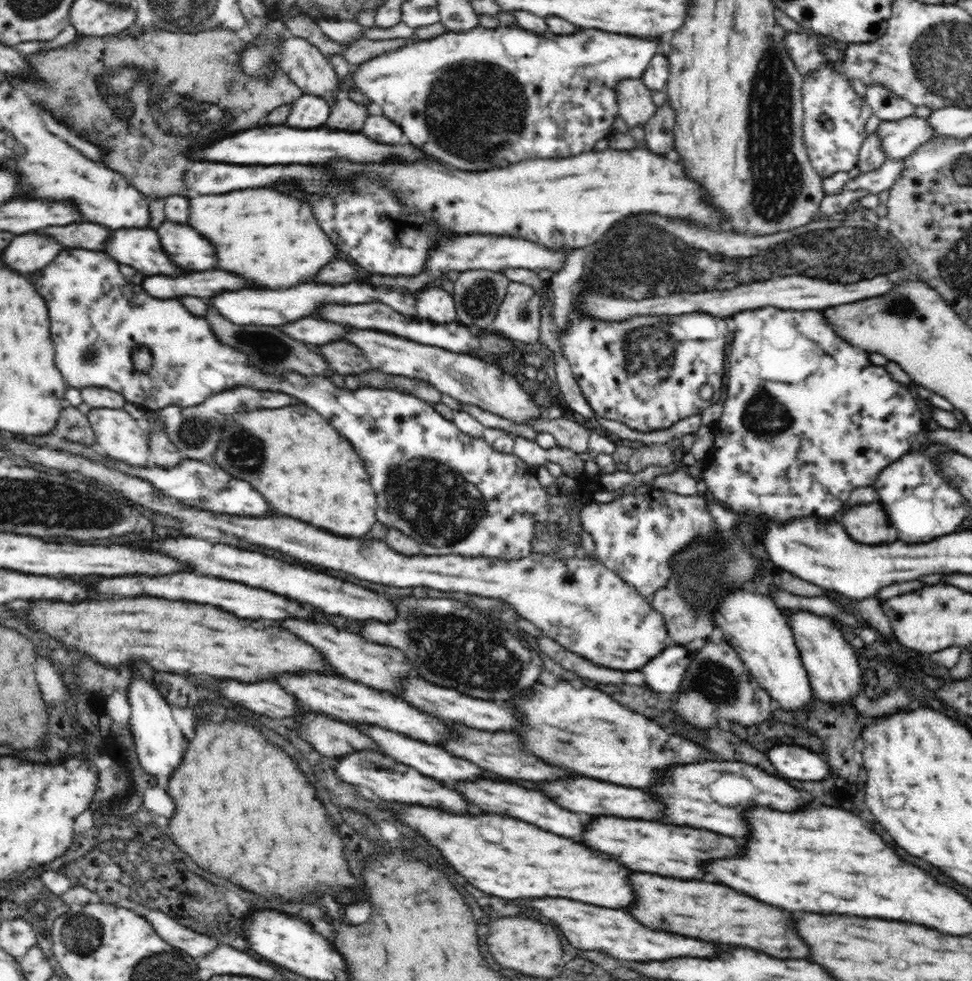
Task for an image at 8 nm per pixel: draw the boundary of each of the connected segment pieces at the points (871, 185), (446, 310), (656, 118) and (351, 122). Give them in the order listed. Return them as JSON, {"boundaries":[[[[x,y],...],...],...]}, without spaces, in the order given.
{"boundaries":[[[[886,159],[886,162],[870,172],[860,172],[858,176],[849,178],[845,184],[844,189],[856,190],[864,188],[870,193],[879,193],[883,190],[888,190],[894,186],[894,182],[898,180],[900,172],[904,170],[904,159]]],[[[430,287],[416,295],[417,316],[436,324],[458,321],[454,297],[440,287]]],[[[668,104],[656,109],[656,112],[645,122],[645,142],[647,150],[656,155],[666,155],[675,148],[674,126],[676,113],[674,108]]],[[[341,97],[336,100],[334,106],[330,106],[328,120],[323,126],[328,129],[360,133],[368,116],[370,116],[368,105]]]]}

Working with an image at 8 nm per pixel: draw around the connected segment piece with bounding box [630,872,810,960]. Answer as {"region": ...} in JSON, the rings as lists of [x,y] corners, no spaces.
{"region":[[[642,872],[632,874],[630,882],[636,892],[636,904],[630,914],[650,928],[694,936],[716,944],[746,946],[782,960],[810,958],[810,946],[806,946],[806,942],[790,926],[788,912],[762,904],[746,894],[738,894],[728,886],[694,880],[674,880]]]}

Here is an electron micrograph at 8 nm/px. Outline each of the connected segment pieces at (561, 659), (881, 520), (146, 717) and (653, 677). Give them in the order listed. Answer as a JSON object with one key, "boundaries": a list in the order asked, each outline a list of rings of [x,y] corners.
{"boundaries":[[[[548,636],[537,638],[538,647],[542,652],[552,657],[562,668],[576,673],[580,677],[602,682],[602,684],[622,684],[626,671],[602,668],[598,664],[592,664],[592,661],[584,657],[570,652],[570,650],[562,647],[553,638]]],[[[879,501],[848,508],[839,524],[852,540],[860,544],[880,545],[893,538],[888,515]]],[[[136,677],[131,680],[127,690],[127,699],[131,710],[129,728],[130,736],[138,756],[139,764],[146,773],[156,776],[170,776],[174,768],[180,764],[184,754],[184,734],[180,728],[176,728],[176,722],[172,718],[171,704],[166,701],[158,689],[150,682]]],[[[675,644],[664,648],[656,658],[644,664],[640,671],[645,676],[645,685],[654,691],[674,696],[682,684],[682,676],[690,664],[692,652],[685,646]]]]}

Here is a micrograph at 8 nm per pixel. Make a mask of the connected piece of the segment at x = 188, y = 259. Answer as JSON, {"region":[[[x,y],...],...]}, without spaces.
{"region":[[[166,220],[155,231],[160,237],[164,251],[178,266],[196,272],[216,270],[218,258],[214,246],[192,226],[174,224]]]}

